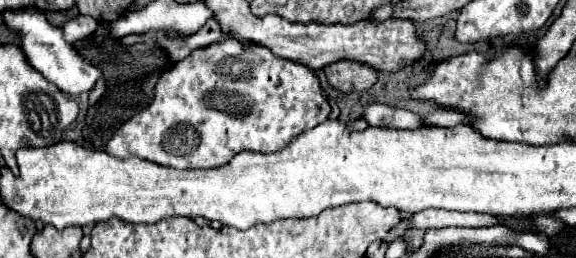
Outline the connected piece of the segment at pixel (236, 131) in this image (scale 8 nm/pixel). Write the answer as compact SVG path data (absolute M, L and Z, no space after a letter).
M223 37L203 49L195 49L189 57L167 69L155 85L151 103L115 131L105 151L115 159L139 157L173 169L209 169L229 163L239 151L283 151L303 131L325 123L329 113L331 105L313 69L303 63L277 59L267 47L243 45L233 37Z

